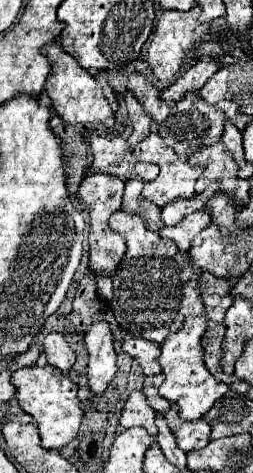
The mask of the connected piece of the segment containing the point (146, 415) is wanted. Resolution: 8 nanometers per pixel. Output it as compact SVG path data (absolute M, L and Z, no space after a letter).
M132 391L128 401L124 403L124 409L122 409L122 415L120 415L120 425L124 429L144 427L154 437L158 433L154 419L156 419L156 413L146 403L146 397L142 395L142 391Z

